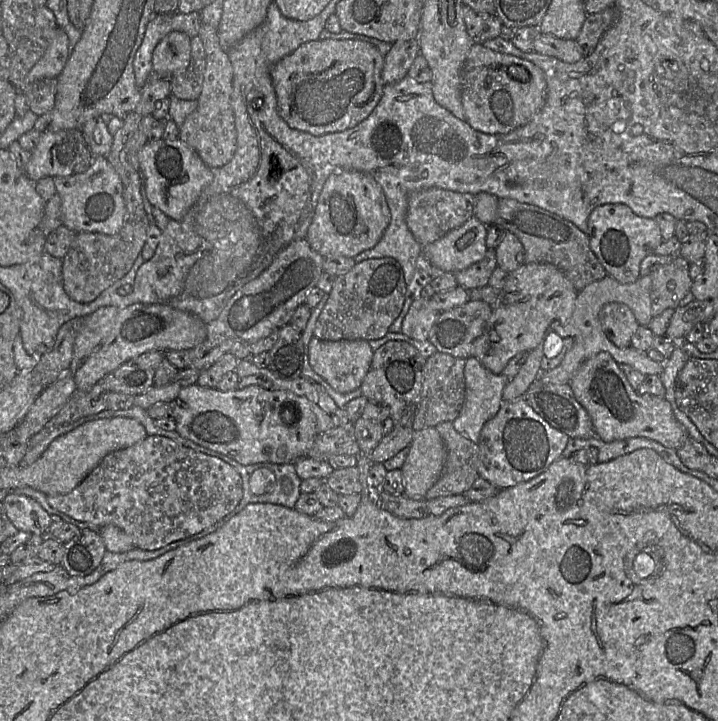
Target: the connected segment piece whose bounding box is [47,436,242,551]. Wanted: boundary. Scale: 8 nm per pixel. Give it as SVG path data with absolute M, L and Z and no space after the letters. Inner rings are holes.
M147 436L130 447L117 450L106 455L72 491L67 494L47 496L47 503L51 508L62 512L77 521L88 522L98 528L103 526L116 526L132 539L135 548L146 551L154 551L210 527L231 512L238 505L241 497L242 487L239 475L230 465L222 462L216 457L195 452L166 439Z

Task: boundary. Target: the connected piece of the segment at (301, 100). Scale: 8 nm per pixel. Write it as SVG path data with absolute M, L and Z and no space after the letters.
M316 40L299 46L271 69L277 109L287 125L314 136L342 132L366 119L381 99L384 89L382 69L385 57L368 43L357 40Z

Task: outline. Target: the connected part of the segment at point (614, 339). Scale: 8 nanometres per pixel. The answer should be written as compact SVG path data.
M617 302L604 305L599 321L607 338L619 348L631 347L632 336L640 326L632 310Z

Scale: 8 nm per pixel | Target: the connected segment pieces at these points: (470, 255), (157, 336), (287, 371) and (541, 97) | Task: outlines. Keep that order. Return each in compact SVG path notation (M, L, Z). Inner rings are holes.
M475 216L442 238L424 245L422 255L443 272L456 273L483 259L488 226Z
M132 304L125 308L101 307L80 319L73 357L69 366L76 390L88 392L97 382L123 363L149 351L187 351L202 343L207 336L206 324L197 316L163 304Z
M288 323L278 330L278 339L268 351L266 368L282 380L301 377L303 354L301 332Z
M474 44L461 72L465 121L483 133L509 133L527 124L541 110L546 101L546 89L543 71L531 61Z

